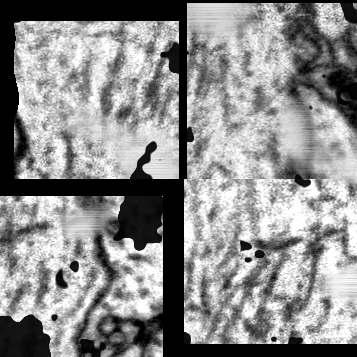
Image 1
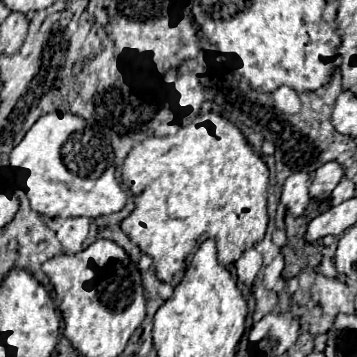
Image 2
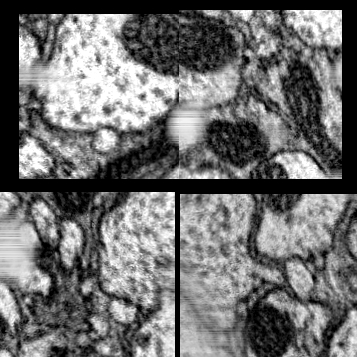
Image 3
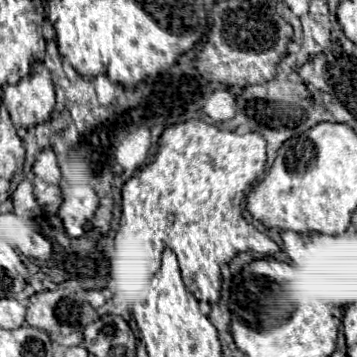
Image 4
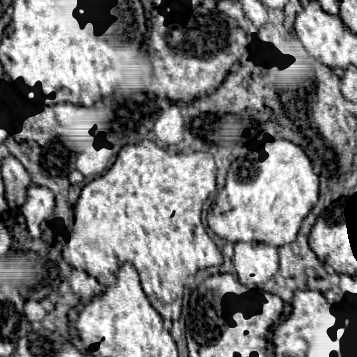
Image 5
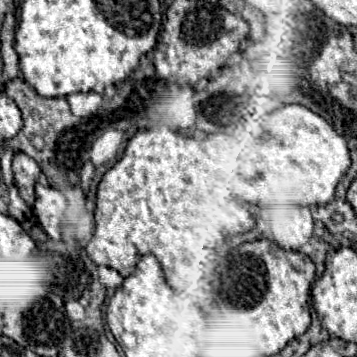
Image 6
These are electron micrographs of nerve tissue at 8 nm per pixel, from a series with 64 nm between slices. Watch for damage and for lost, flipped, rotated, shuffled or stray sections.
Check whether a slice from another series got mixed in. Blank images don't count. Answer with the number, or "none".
1

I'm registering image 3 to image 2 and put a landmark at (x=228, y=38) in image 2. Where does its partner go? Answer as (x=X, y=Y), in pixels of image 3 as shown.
(x=166, y=88)

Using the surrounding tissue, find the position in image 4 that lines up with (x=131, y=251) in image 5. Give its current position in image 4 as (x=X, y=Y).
(x=173, y=239)

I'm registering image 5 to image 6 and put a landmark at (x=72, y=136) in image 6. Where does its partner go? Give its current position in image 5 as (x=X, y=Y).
(x=62, y=145)

